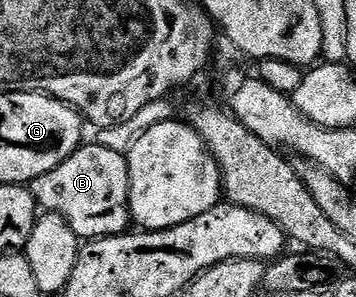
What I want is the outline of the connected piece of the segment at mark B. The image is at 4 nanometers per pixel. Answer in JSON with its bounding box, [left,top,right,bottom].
[29,143,132,239]

